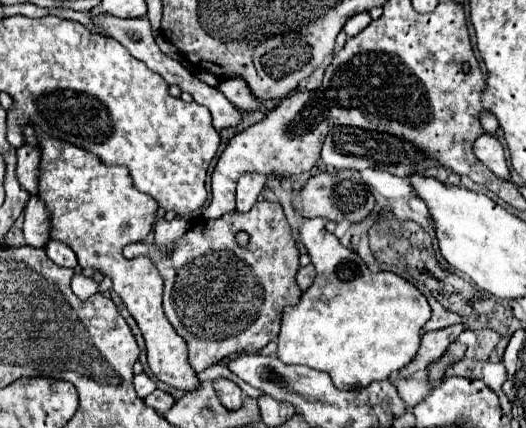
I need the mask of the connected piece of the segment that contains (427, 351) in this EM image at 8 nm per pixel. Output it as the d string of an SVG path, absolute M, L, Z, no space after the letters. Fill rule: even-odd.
M455 324L443 330L435 330L435 332L425 332L425 336L421 338L421 348L417 352L417 356L405 366L405 376L411 378L415 372L425 370L427 364L431 364L433 360L441 358L443 352L447 350L447 346L465 330L463 324Z

